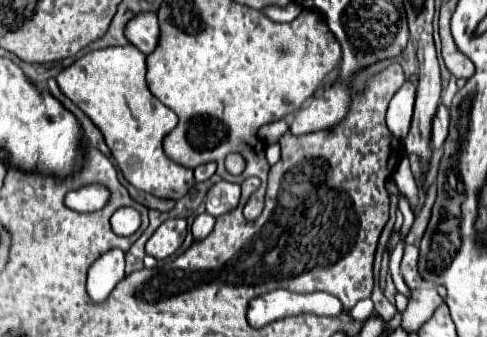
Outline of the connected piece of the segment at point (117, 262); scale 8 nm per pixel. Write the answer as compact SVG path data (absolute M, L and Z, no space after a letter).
M109 249L91 267L87 275L87 293L93 301L103 301L113 287L125 277L125 253Z

